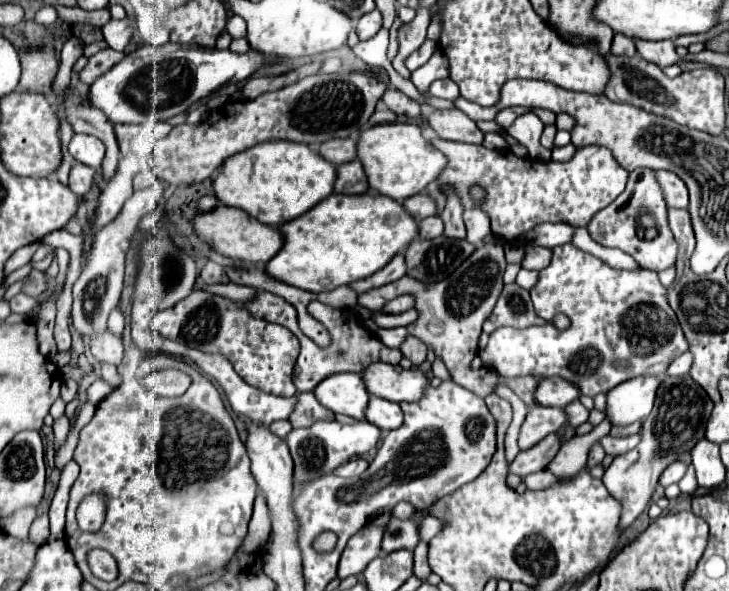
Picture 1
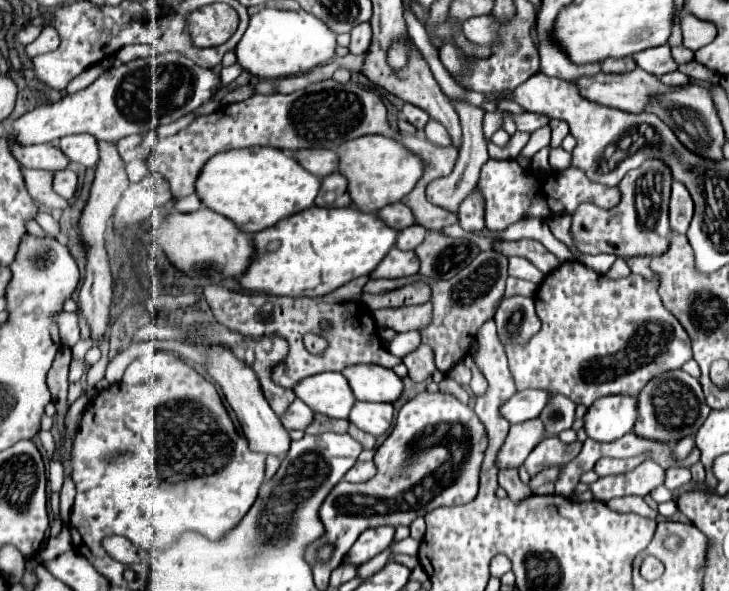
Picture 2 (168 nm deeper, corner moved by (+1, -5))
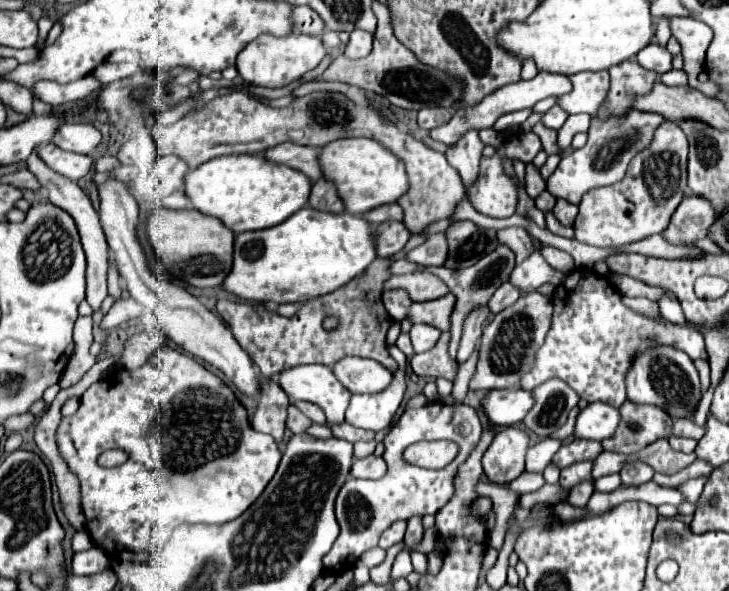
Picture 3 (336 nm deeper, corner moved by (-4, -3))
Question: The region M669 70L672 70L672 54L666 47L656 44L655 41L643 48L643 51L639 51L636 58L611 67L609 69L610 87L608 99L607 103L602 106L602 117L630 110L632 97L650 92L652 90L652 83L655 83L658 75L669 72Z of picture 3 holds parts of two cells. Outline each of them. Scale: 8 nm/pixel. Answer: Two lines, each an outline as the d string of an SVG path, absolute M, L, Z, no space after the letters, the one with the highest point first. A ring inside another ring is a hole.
M652 41L643 51L639 51L636 56L638 64L660 75L672 70L672 54L666 47Z
M636 58L611 67L609 75L610 87L607 103L602 106L602 117L630 110L632 97L650 92L652 83L658 79L655 72L643 68Z

